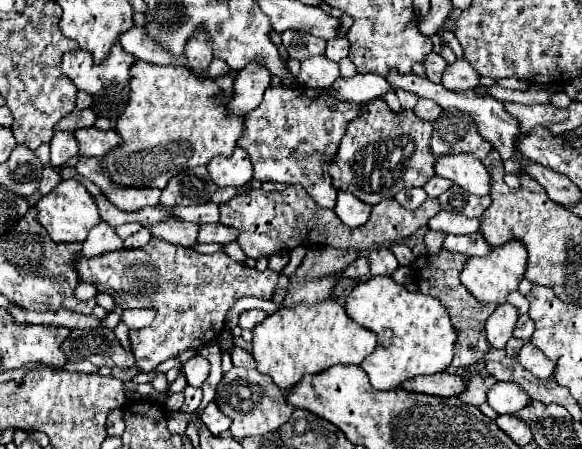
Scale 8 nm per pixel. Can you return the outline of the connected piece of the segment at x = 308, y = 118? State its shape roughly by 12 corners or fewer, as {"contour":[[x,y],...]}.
{"contour":[[268,88],[244,116],[254,180],[336,206],[328,164],[362,114],[328,90]]}

